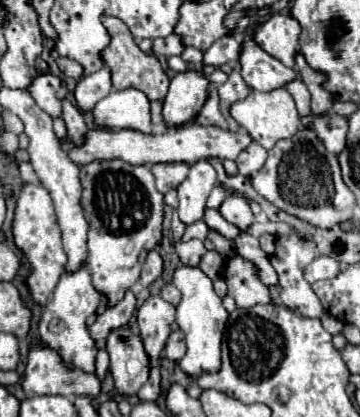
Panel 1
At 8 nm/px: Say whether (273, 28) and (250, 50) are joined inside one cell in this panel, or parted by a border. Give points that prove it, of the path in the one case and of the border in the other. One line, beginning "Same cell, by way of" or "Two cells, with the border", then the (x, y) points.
Two cells, with the border (261, 24), (254, 35), (255, 42), (267, 54), (280, 60), (287, 68), (294, 69)

